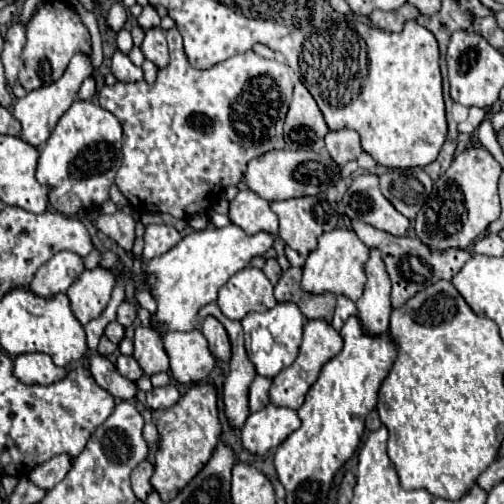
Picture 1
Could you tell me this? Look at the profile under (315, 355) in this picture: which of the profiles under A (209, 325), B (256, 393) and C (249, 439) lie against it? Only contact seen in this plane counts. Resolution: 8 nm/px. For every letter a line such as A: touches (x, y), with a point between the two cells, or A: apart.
A: apart
B: touches (268, 390)
C: touches (282, 406)

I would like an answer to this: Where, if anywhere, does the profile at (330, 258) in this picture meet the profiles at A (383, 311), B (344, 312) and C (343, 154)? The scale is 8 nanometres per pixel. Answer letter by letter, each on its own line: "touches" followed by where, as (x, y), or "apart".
A: touches (365, 275)
B: touches (347, 296)
C: apart

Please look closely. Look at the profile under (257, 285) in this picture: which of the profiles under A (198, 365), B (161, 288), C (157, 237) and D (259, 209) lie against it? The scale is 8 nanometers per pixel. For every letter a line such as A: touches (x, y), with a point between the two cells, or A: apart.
A: apart
B: touches (228, 279)
C: apart
D: apart

